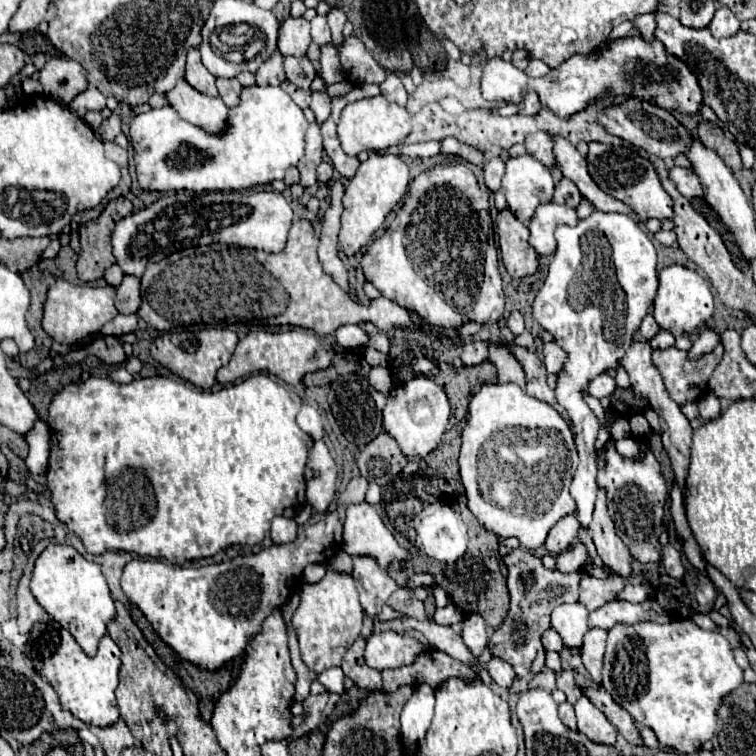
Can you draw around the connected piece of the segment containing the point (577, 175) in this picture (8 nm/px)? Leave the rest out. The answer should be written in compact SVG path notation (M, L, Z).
M551 136L553 140L553 154L555 154L555 166L563 172L563 176L567 176L569 180L573 180L579 188L579 192L593 202L593 206L597 210L603 212L621 212L621 214L629 214L633 216L631 208L627 204L621 204L619 200L613 200L613 196L605 194L603 190L597 188L597 184L591 180L589 172L587 172L587 162L585 158L577 152L577 148L563 136Z

